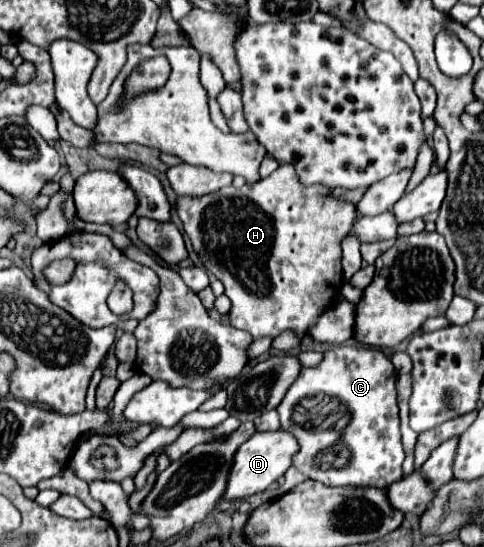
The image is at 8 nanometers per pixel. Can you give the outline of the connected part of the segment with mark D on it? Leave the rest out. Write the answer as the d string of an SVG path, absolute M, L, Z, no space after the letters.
M270 430L270 432L256 432L250 436L248 442L244 442L238 450L238 456L234 458L234 468L230 470L230 484L226 486L224 500L236 500L246 498L256 492L264 492L268 486L272 486L284 472L292 466L292 458L298 452L298 440L286 432L286 430Z

